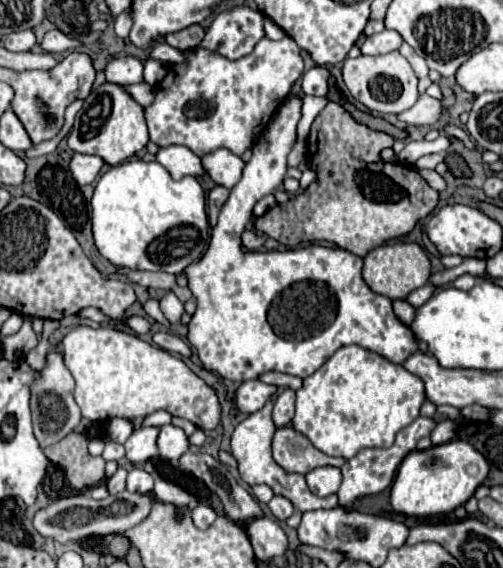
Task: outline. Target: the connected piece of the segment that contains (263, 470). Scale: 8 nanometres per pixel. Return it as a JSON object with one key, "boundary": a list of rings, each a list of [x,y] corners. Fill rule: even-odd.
{"boundary":[[[267,401],[263,405],[263,409],[251,413],[247,419],[243,419],[233,435],[231,435],[231,453],[233,457],[237,459],[239,463],[239,475],[241,479],[247,483],[247,485],[257,485],[257,483],[265,483],[269,485],[275,495],[283,495],[287,497],[293,507],[297,511],[313,511],[313,509],[335,509],[339,507],[339,501],[337,501],[337,495],[329,495],[329,497],[317,497],[315,493],[309,491],[307,483],[305,483],[305,477],[303,475],[297,475],[297,473],[287,473],[285,469],[281,469],[281,465],[277,465],[271,457],[271,439],[273,439],[273,433],[275,433],[275,423],[271,419],[271,409],[273,409],[273,401]]]}

